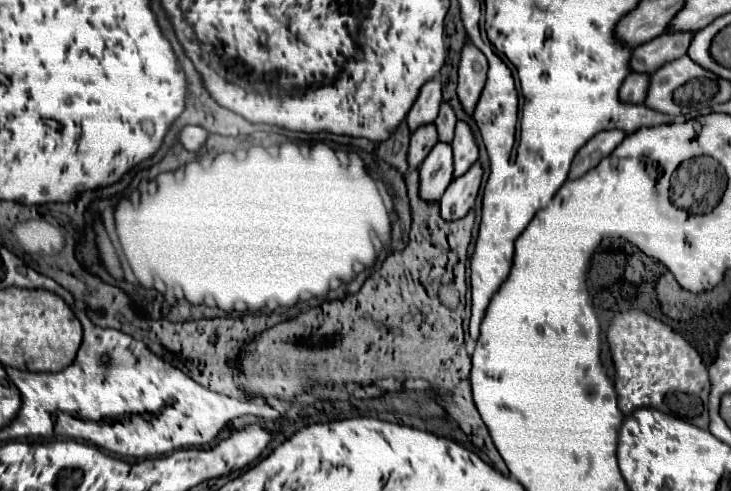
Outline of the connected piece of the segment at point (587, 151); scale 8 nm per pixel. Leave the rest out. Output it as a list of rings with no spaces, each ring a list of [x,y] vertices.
[[[619,130],[599,132],[597,136],[593,136],[593,138],[575,154],[567,180],[577,180],[577,178],[581,178],[587,170],[591,170],[593,166],[597,166],[599,160],[603,160],[605,156],[609,156],[609,154],[621,144],[623,138],[625,138],[625,134],[619,132]]]

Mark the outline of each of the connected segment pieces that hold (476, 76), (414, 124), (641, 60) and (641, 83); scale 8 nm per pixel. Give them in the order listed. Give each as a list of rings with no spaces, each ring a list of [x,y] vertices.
[[[471,42],[463,46],[461,64],[459,64],[459,86],[457,96],[463,110],[471,116],[475,104],[479,102],[481,90],[487,80],[487,58]]]
[[[437,80],[427,82],[421,88],[419,98],[415,100],[411,112],[407,114],[407,126],[411,132],[415,132],[421,126],[433,124],[437,114],[439,114],[439,106],[441,106],[441,84]]]
[[[677,32],[677,34],[657,36],[655,40],[649,40],[647,44],[641,44],[631,54],[631,60],[629,60],[631,72],[651,74],[657,68],[661,68],[663,64],[685,56],[691,38],[693,38],[691,32],[683,32],[683,34]]]
[[[627,76],[623,86],[619,88],[619,100],[627,104],[643,104],[647,94],[647,78],[649,76]]]

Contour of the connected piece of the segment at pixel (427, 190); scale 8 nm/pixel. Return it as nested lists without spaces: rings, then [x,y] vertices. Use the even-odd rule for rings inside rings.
[[[435,144],[419,168],[419,196],[425,202],[439,202],[453,180],[453,156],[449,144]]]

